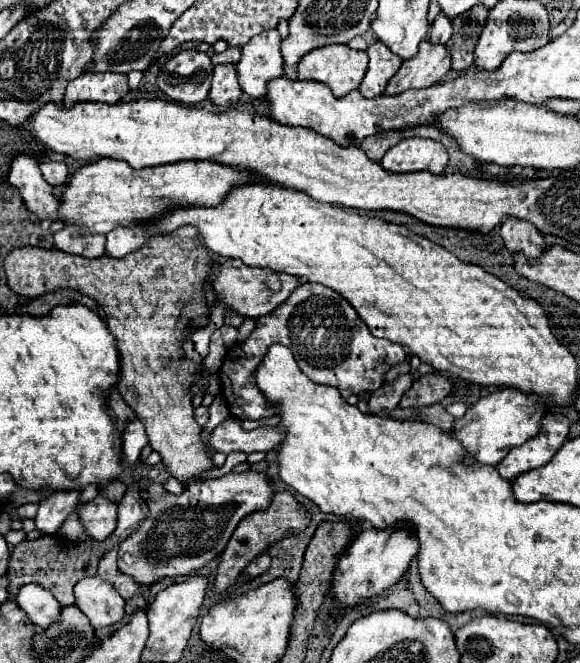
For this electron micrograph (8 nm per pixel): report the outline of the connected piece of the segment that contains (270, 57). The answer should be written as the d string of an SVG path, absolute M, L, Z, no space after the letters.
M277 29L259 33L245 45L237 67L237 79L245 95L261 99L267 95L267 83L283 75L281 39Z

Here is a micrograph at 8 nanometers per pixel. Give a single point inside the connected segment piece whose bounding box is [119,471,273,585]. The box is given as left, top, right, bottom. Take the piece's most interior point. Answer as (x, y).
(183, 532)

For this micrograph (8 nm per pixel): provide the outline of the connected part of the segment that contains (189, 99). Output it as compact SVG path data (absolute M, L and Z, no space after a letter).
M187 49L163 65L157 77L157 85L173 101L197 105L207 99L211 77L213 65L207 53Z

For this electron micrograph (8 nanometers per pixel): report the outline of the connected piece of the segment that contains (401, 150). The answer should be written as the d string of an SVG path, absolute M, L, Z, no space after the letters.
M403 139L385 153L381 165L395 173L429 171L441 175L447 167L447 149L433 139Z

